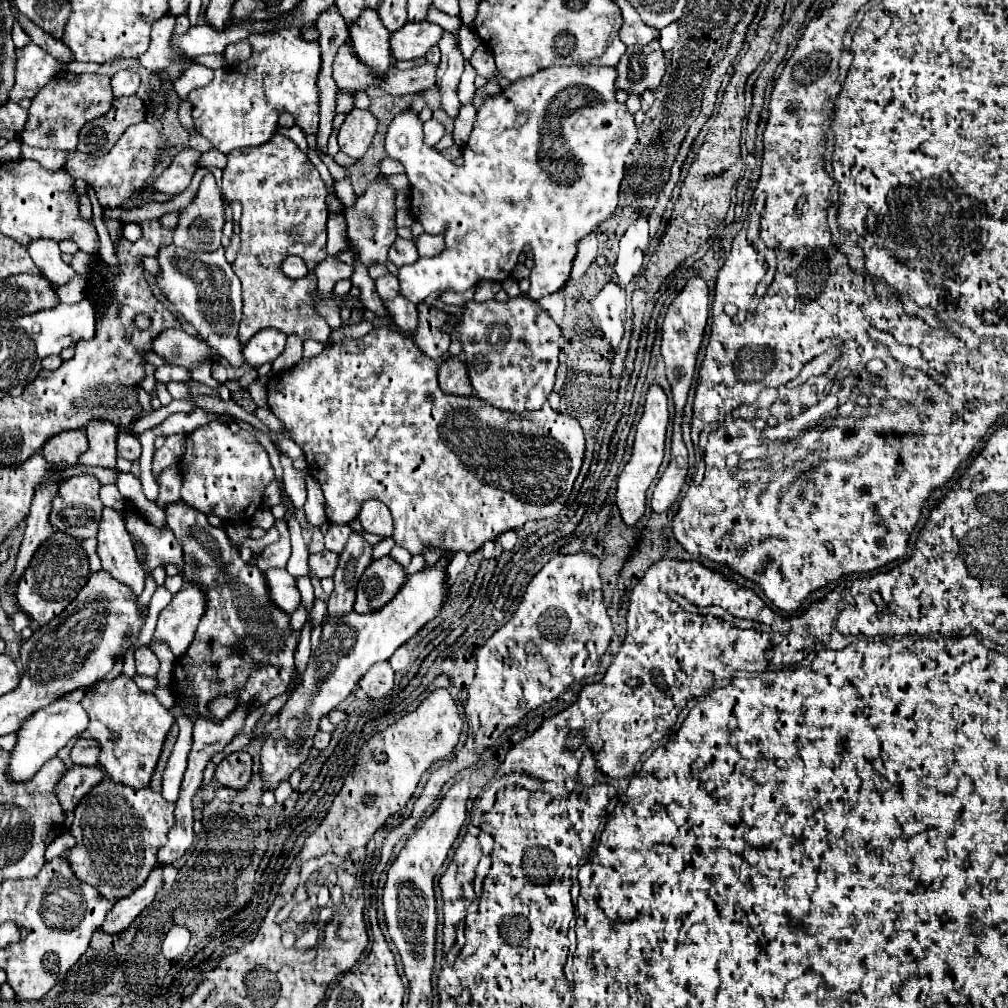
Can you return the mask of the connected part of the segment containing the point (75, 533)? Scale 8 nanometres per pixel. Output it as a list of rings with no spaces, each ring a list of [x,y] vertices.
[[[89,474],[71,476],[71,478],[63,480],[59,484],[57,496],[53,498],[53,506],[51,506],[51,514],[49,514],[51,526],[57,532],[65,532],[67,536],[73,536],[77,540],[85,540],[85,538],[97,536],[97,524],[99,524],[101,508],[103,508],[101,500],[99,500],[99,488],[101,488],[99,480],[89,476]]]

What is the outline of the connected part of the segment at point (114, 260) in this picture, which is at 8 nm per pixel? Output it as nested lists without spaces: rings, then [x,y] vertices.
[[[87,186],[87,192],[89,194],[89,199],[92,204],[92,221],[97,230],[97,234],[100,240],[100,248],[98,251],[98,255],[100,259],[110,265],[119,266],[119,260],[115,254],[114,244],[109,235],[106,225],[102,220],[102,212],[103,208],[99,204],[97,197],[95,196],[94,190],[91,186]]]

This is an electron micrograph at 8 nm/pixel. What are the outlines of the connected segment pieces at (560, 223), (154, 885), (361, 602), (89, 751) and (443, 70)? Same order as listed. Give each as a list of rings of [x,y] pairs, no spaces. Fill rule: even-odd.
[[[553,66],[553,68],[543,68],[541,72],[535,72],[533,76],[523,76],[521,80],[511,82],[509,86],[501,88],[499,94],[487,98],[481,108],[475,114],[475,122],[473,122],[473,132],[466,145],[466,164],[457,166],[449,160],[445,160],[442,154],[425,146],[423,142],[423,130],[421,130],[421,122],[417,118],[417,114],[405,110],[401,112],[387,130],[385,136],[385,152],[389,158],[401,162],[405,168],[409,168],[409,182],[411,182],[411,214],[417,222],[423,224],[425,234],[439,234],[445,228],[445,250],[439,252],[435,258],[420,257],[415,263],[411,265],[401,266],[399,268],[399,284],[401,284],[401,294],[411,300],[413,304],[423,302],[429,294],[437,294],[437,292],[465,292],[469,288],[473,288],[475,284],[479,284],[481,280],[495,280],[495,282],[503,282],[511,270],[515,268],[515,258],[519,258],[523,246],[531,246],[533,250],[533,258],[535,258],[535,270],[533,270],[534,279],[530,279],[531,286],[527,294],[531,298],[541,298],[547,294],[557,292],[569,278],[569,270],[571,270],[571,260],[575,256],[575,244],[577,240],[581,240],[585,234],[597,230],[597,226],[611,218],[611,214],[617,208],[617,198],[619,198],[619,184],[625,176],[625,156],[631,152],[633,144],[637,142],[637,126],[635,126],[635,118],[629,112],[629,108],[625,104],[619,104],[615,100],[617,94],[617,72],[615,68],[597,68],[597,66]]]
[[[153,868],[153,872],[149,874],[149,880],[145,880],[145,884],[141,888],[137,888],[137,892],[133,892],[133,896],[127,896],[125,900],[117,900],[117,904],[111,908],[109,916],[105,918],[105,924],[101,926],[103,932],[107,934],[117,934],[121,930],[125,930],[135,916],[153,902],[157,888],[163,884],[163,868]]]
[[[391,556],[373,560],[357,584],[355,612],[365,614],[383,608],[405,584],[405,570]]]
[[[79,738],[71,750],[71,760],[73,764],[81,764],[81,766],[97,766],[99,752],[101,750],[97,748],[97,740]]]
[[[443,32],[439,50],[441,50],[441,64],[437,68],[437,88],[441,96],[441,108],[451,118],[457,118],[461,108],[457,88],[459,88],[459,78],[463,74],[463,56],[455,38],[449,32]]]

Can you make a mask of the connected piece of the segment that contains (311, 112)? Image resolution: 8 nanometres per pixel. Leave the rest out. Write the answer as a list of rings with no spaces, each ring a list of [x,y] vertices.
[[[281,30],[275,36],[251,36],[251,56],[235,66],[215,70],[209,86],[189,92],[195,130],[209,138],[213,148],[229,154],[239,148],[255,148],[273,138],[279,116],[289,112],[305,136],[317,134],[317,74],[321,50],[315,42],[299,38],[299,30]]]

